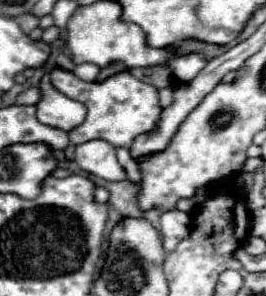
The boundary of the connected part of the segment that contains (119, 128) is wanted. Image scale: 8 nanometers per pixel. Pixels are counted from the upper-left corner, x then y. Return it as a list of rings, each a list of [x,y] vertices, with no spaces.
[[[53,69],[51,83],[57,91],[61,91],[63,95],[67,95],[75,101],[81,101],[87,107],[87,117],[85,117],[83,125],[69,133],[71,145],[79,145],[93,139],[104,139],[115,147],[129,149],[137,135],[147,133],[147,131],[155,129],[155,125],[157,125],[159,111],[161,111],[159,97],[157,97],[159,91],[153,85],[147,85],[147,83],[135,79],[129,71],[115,73],[115,75],[107,77],[105,81],[87,83],[69,71]]]

